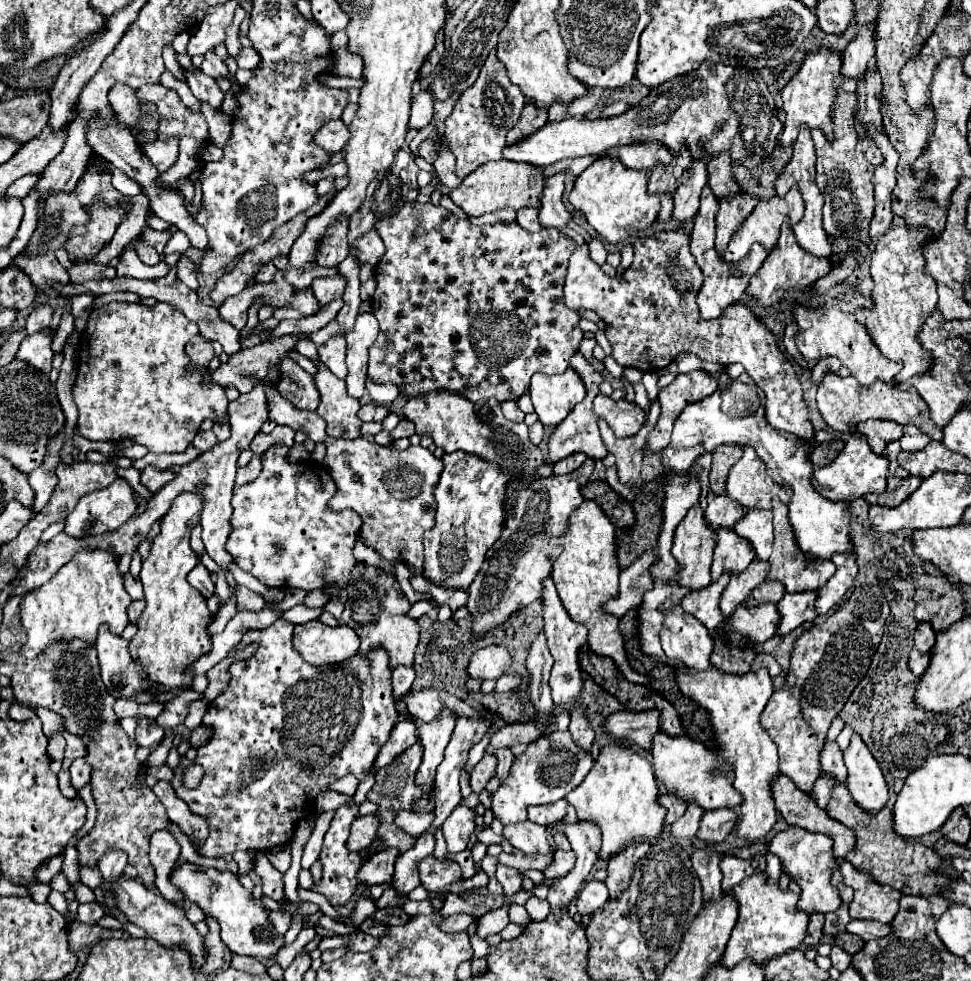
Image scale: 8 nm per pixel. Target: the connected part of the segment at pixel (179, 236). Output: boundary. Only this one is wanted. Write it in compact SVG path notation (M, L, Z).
M177 231L165 245L164 254L172 254L174 252L183 254L190 246L188 237L181 231Z

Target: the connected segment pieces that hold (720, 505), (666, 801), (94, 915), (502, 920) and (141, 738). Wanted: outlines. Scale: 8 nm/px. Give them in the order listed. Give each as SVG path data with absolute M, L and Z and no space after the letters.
M714 491L708 493L708 507L706 507L706 521L708 525L718 531L720 527L734 527L736 521L744 515L744 507L732 501L728 495L718 495Z
M668 793L668 795L662 795L660 797L660 803L668 809L668 825L672 825L676 819L680 819L686 811L686 803L684 799L676 797L674 793Z
M92 901L92 903L82 903L82 905L78 907L78 921L82 921L82 923L94 925L102 915L104 915L104 909L102 909L96 901Z
M508 905L492 911L492 913L486 913L478 919L478 935L482 939L486 939L486 935L492 935L492 933L500 933L504 927L508 925Z
M134 717L138 721L136 725L136 741L138 745L156 745L162 741L164 737L164 729L154 721L154 719L148 719L148 717Z

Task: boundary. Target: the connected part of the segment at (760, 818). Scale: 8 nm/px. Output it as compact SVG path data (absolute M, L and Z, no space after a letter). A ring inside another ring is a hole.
M710 665L706 671L696 671L696 669L678 671L676 683L684 695L706 707L716 733L718 755L730 761L734 767L734 787L744 797L738 835L748 843L766 837L772 825L776 823L776 809L772 801L770 781L772 777L776 777L776 773L780 773L778 749L760 725L760 713L764 711L770 695L774 693L768 669L758 669L756 673L748 671L744 675L730 675Z

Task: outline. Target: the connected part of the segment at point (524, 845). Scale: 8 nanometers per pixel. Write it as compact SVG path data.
M524 821L518 825L504 825L502 829L504 839L508 839L516 849L524 853L550 853L548 847L548 833L546 827Z

